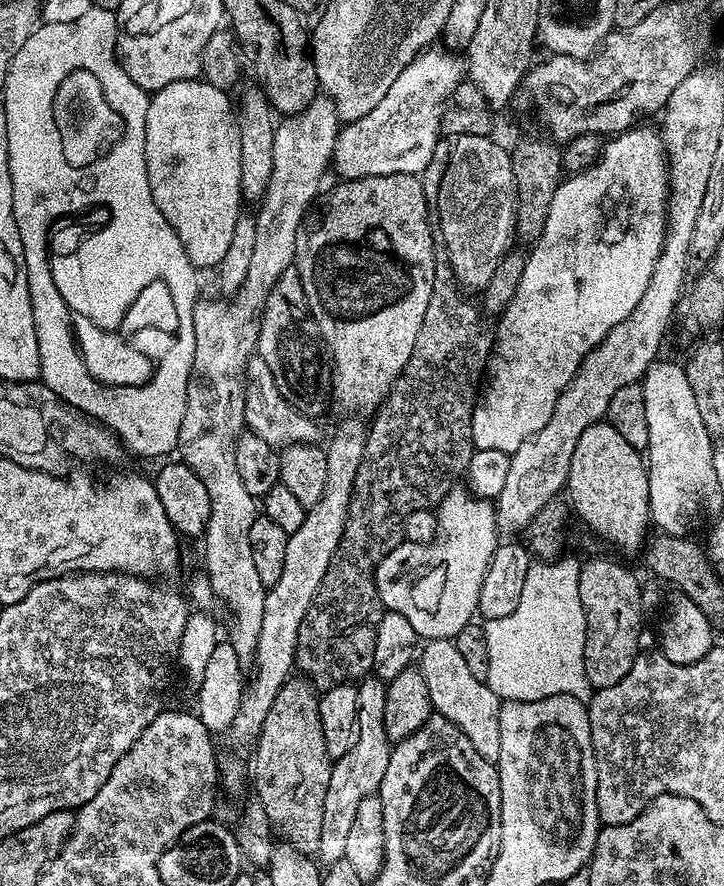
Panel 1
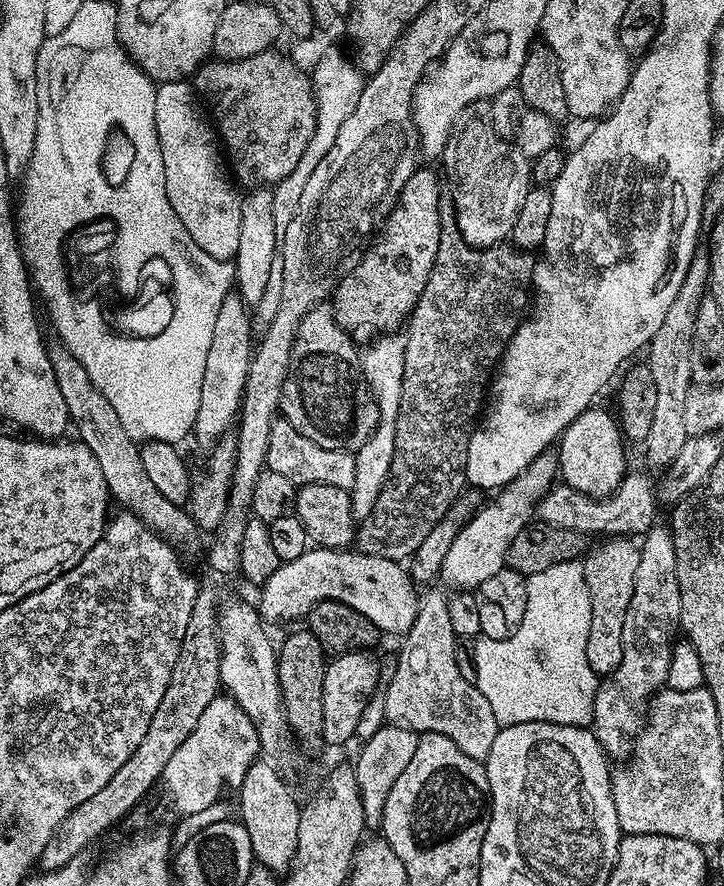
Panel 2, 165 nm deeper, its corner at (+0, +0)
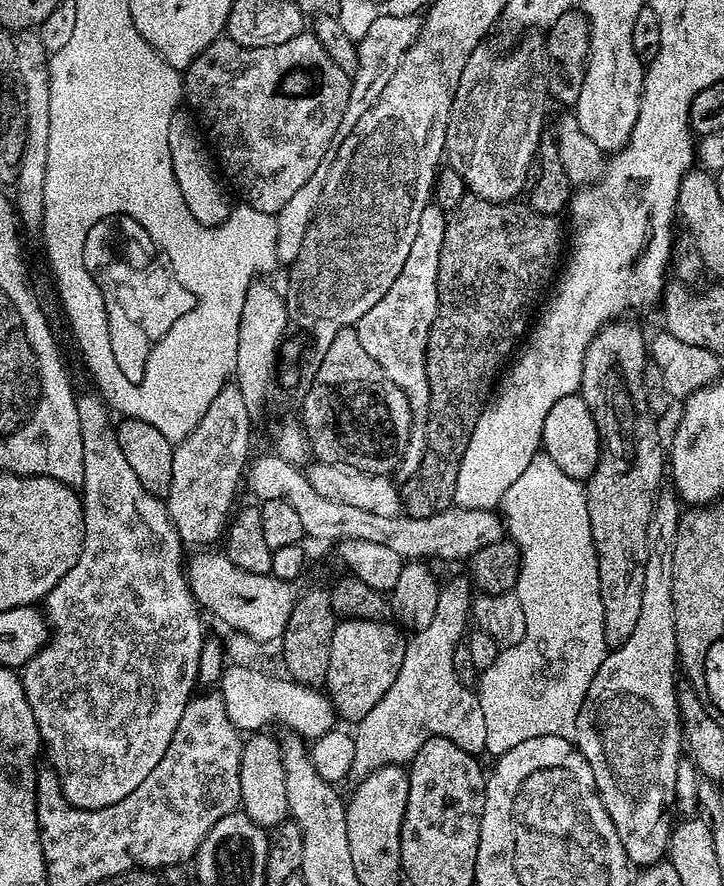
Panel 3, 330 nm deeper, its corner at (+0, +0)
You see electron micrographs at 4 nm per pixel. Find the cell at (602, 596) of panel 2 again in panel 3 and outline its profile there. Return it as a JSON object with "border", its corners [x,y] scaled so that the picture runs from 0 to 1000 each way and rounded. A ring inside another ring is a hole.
{"border":[[[867,363],[836,368],[818,383],[807,401],[798,444],[809,458],[815,458],[815,467],[820,467],[820,476],[829,488],[829,520],[823,534],[809,543],[809,554],[815,598],[826,628],[829,674],[836,688],[836,725],[845,734],[855,731],[865,725],[865,720],[870,720],[870,716],[876,716],[876,707],[881,707],[881,693],[887,693],[887,666],[892,657],[895,629],[895,590],[906,570],[906,561],[914,551],[912,544],[920,540],[920,501],[919,498],[917,501],[912,498],[912,488],[906,484],[909,474],[892,454],[890,439],[892,379],[890,384],[888,377],[876,367],[862,365]]]}

